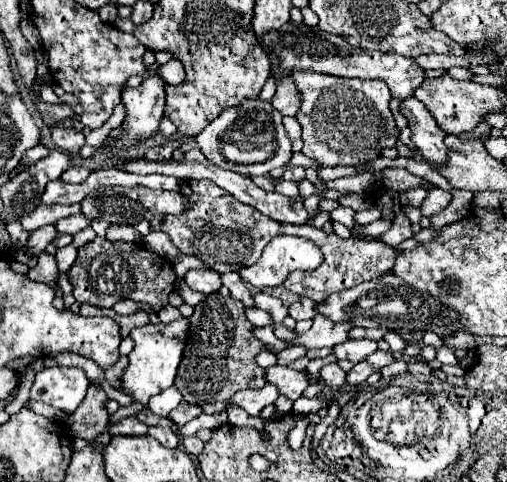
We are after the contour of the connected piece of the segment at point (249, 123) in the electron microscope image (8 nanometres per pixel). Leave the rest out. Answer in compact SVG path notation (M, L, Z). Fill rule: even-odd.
M247 98L247 106L239 104L239 106L233 106L231 110L223 110L223 114L219 114L219 118L215 118L201 134L195 136L195 142L199 144L199 148L205 154L205 158L211 160L213 164L217 164L219 168L233 170L233 172L239 172L239 174L265 176L273 168L287 164L287 160L291 158L291 140L289 140L287 130L285 130L281 120L283 120L281 112L277 112L271 106L271 102L265 102L261 98ZM233 144L237 144L239 150L253 150L257 146L263 146L263 148L271 146L271 150L275 150L275 152L273 152L273 156L269 156L263 162L239 164L239 162L233 162L233 160L225 158L225 154L223 154L223 150L233 146Z

